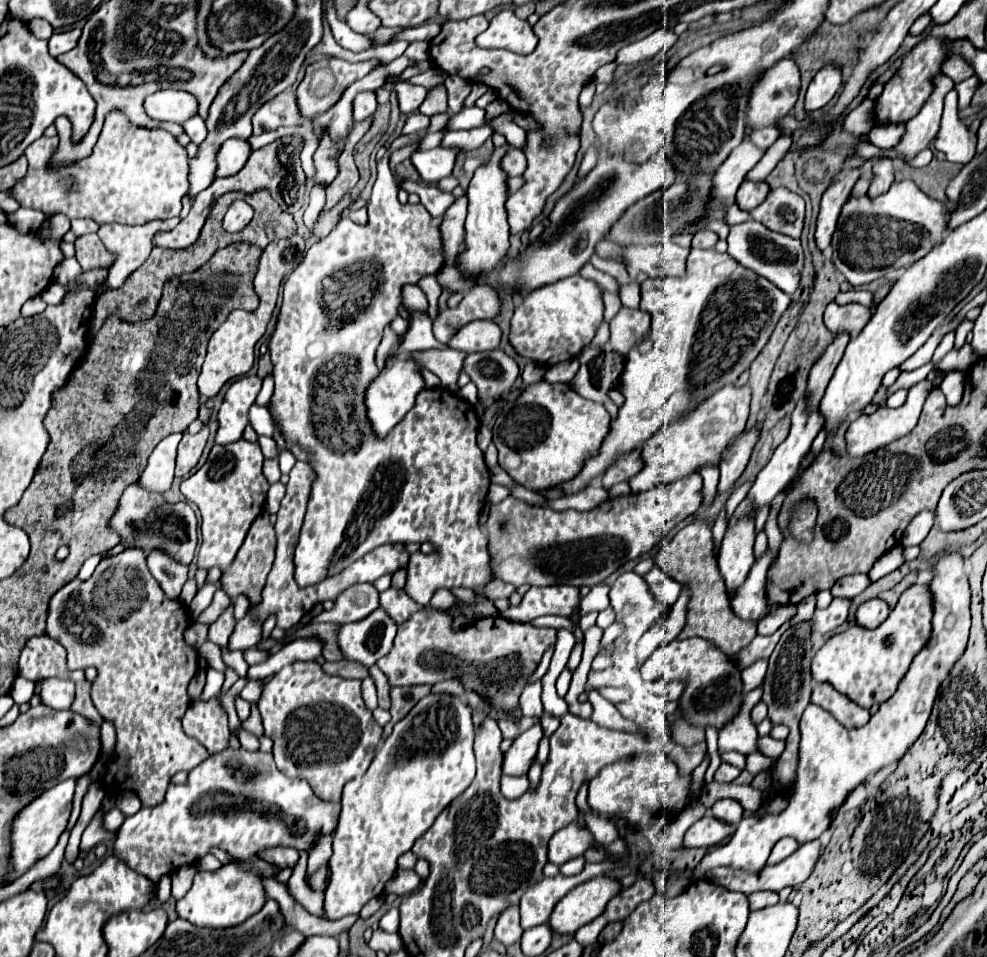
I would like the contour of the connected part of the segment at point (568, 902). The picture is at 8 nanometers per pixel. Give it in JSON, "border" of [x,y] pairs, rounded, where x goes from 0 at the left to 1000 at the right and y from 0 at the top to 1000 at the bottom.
{"border":[[[606,914],[586,927],[582,927],[565,946],[561,948],[561,954],[557,956],[555,967],[563,975],[582,975],[590,967],[604,960],[614,944],[630,931],[630,923],[624,916]]]}

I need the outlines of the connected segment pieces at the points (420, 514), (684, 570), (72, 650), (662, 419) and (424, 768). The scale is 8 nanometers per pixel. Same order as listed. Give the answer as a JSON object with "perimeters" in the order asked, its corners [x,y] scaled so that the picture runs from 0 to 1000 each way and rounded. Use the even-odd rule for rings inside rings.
{"perimeters":[[[[432,135],[401,143],[391,162],[383,168],[383,185],[373,212],[373,233],[359,235],[357,231],[344,231],[332,248],[320,252],[312,260],[308,273],[290,292],[284,331],[272,363],[280,398],[274,417],[274,432],[280,440],[282,452],[278,459],[282,469],[292,469],[300,480],[316,484],[322,494],[300,572],[300,609],[304,613],[320,611],[334,601],[334,595],[336,601],[340,601],[387,567],[434,565],[442,576],[436,579],[422,576],[415,580],[409,613],[419,628],[430,632],[436,630],[436,624],[444,615],[484,615],[492,611],[498,607],[501,595],[494,559],[484,549],[486,536],[492,528],[496,492],[490,484],[490,473],[482,463],[486,440],[480,425],[450,404],[430,406],[424,411],[419,427],[415,427],[403,446],[399,446],[387,461],[375,452],[375,442],[367,427],[367,406],[371,406],[375,394],[381,394],[379,369],[385,361],[389,342],[401,331],[407,298],[424,296],[428,287],[442,285],[450,275],[446,248],[448,229],[440,229],[428,214],[407,214],[395,177],[395,162],[426,143],[432,143]]],[[[703,544],[695,549],[691,555],[683,559],[683,563],[669,572],[667,580],[663,582],[663,588],[675,597],[675,601],[681,601],[689,609],[699,609],[701,626],[697,630],[697,645],[695,655],[687,664],[689,668],[697,668],[703,664],[715,666],[719,670],[725,670],[727,676],[736,678],[738,682],[748,682],[760,670],[766,666],[766,651],[752,649],[744,643],[738,630],[738,622],[734,615],[734,605],[727,597],[725,582],[723,582],[723,567],[721,567],[721,555],[715,546]]],[[[128,574],[103,584],[89,607],[71,607],[51,628],[47,661],[67,674],[69,699],[87,699],[91,695],[99,699],[99,707],[93,713],[92,730],[105,751],[118,755],[118,793],[109,799],[109,810],[103,816],[105,824],[109,829],[111,822],[134,824],[148,843],[156,843],[164,837],[172,814],[180,806],[193,808],[213,791],[209,781],[190,770],[184,762],[184,749],[193,739],[188,718],[201,701],[201,682],[193,678],[184,666],[190,651],[195,649],[188,634],[184,636],[182,628],[168,626],[148,592],[148,580],[140,574]]],[[[701,260],[695,277],[697,281],[693,289],[655,292],[650,296],[648,323],[661,329],[661,346],[636,369],[628,394],[628,411],[632,413],[632,421],[626,427],[624,438],[618,442],[618,450],[614,452],[608,469],[592,482],[590,494],[580,498],[578,503],[563,507],[563,511],[571,517],[584,517],[592,513],[602,501],[610,498],[614,490],[618,490],[628,478],[642,469],[648,469],[669,446],[691,438],[721,411],[744,400],[774,365],[788,333],[800,321],[798,306],[788,302],[776,289],[770,289],[768,285],[752,279],[738,264],[727,264],[725,260]]],[[[432,726],[421,739],[399,758],[397,768],[389,774],[373,806],[365,814],[357,814],[349,820],[347,850],[338,870],[338,891],[334,896],[334,918],[330,927],[330,956],[334,960],[347,960],[351,956],[363,956],[371,941],[385,937],[389,925],[401,910],[401,898],[415,889],[419,879],[436,866],[448,845],[462,835],[480,814],[482,795],[478,785],[480,760],[478,743],[460,726]]]]}

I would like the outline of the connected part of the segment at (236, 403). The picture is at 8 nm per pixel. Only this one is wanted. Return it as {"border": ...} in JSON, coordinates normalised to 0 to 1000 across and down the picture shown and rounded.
{"border":[[[247,392],[231,404],[225,425],[221,429],[221,450],[219,450],[221,465],[245,459],[247,448],[251,444],[251,429],[263,404],[265,396],[261,392]]]}

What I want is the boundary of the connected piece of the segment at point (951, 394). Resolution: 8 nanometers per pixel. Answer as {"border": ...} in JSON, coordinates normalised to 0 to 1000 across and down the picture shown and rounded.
{"border":[[[960,388],[952,400],[954,411],[963,423],[971,423],[975,409],[977,409],[977,390],[975,388]]]}

